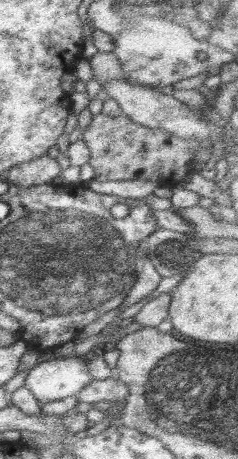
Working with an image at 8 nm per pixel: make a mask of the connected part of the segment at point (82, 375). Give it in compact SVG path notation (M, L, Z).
M52 355L31 369L23 387L44 404L75 397L92 380L86 362L88 356L68 358Z

